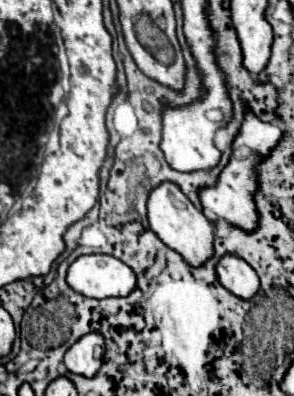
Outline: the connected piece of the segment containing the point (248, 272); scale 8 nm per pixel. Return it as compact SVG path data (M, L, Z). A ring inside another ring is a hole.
M224 256L216 266L220 284L228 288L234 296L242 300L250 300L260 290L260 278L250 264L246 264L238 256Z

